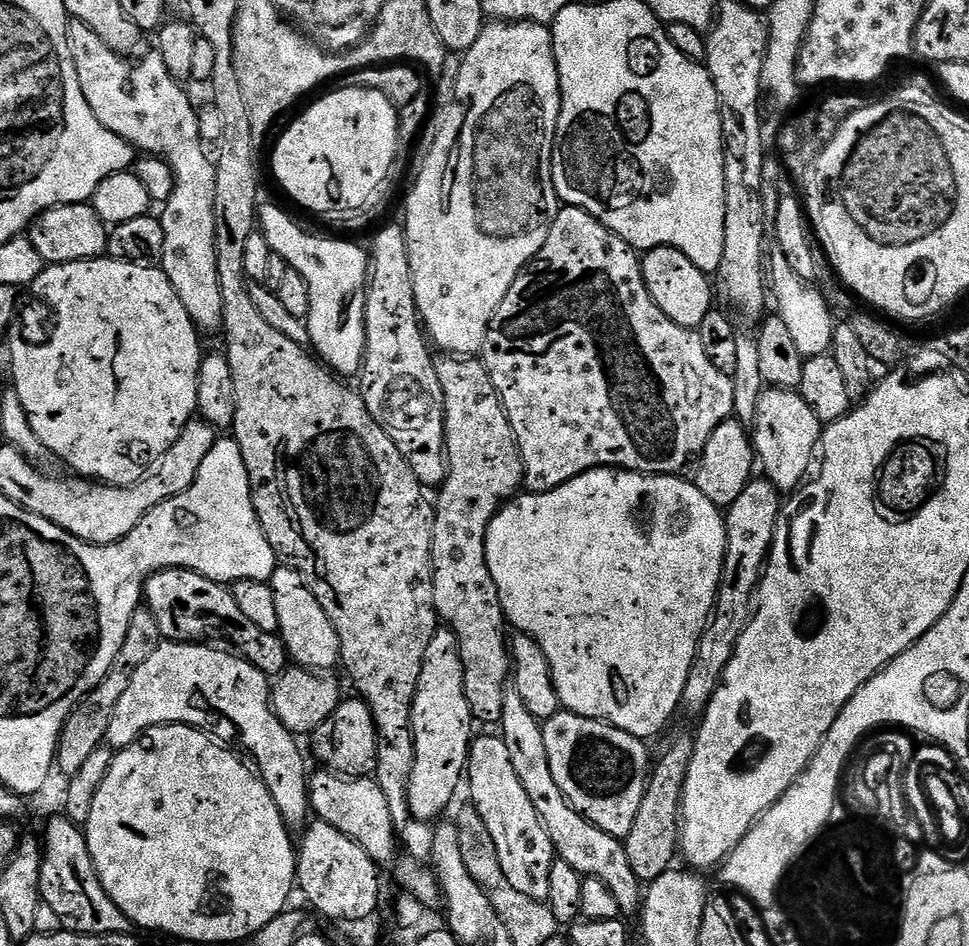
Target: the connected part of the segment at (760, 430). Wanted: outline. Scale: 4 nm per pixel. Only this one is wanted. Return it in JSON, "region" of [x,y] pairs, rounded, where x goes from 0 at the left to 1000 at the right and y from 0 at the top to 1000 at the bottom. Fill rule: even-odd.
{"region":[[[794,409],[782,421],[780,447],[775,449],[774,460],[782,490],[788,494],[787,502],[807,522],[816,522],[831,511],[838,490],[838,481],[843,481],[848,465],[848,449],[827,421],[825,413]]]}

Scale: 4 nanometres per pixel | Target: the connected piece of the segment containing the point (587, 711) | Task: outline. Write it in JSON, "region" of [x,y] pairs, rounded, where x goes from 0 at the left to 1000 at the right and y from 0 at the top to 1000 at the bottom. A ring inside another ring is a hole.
{"region":[[[610,495],[608,499],[596,501],[588,510],[584,510],[567,520],[534,523],[516,538],[516,542],[509,548],[502,560],[502,594],[506,598],[506,611],[510,611],[510,619],[514,619],[514,632],[518,636],[520,654],[527,663],[528,660],[533,663],[531,667],[536,671],[551,674],[551,679],[555,679],[555,683],[559,683],[559,691],[563,691],[563,700],[568,700],[572,725],[576,729],[576,738],[579,745],[585,752],[598,757],[604,757],[610,761],[626,761],[628,765],[632,765],[638,772],[646,772],[646,776],[654,776],[659,782],[666,784],[672,783],[672,778],[679,777],[692,763],[693,756],[700,753],[702,748],[704,729],[708,729],[708,717],[712,717],[712,704],[716,700],[716,691],[720,687],[720,679],[724,674],[731,654],[735,652],[735,643],[739,638],[739,625],[745,611],[745,598],[747,597],[747,587],[749,586],[748,542],[740,537],[737,531],[733,531],[733,526],[729,526],[729,522],[724,522],[724,518],[720,518],[713,506],[702,506],[706,505],[703,505],[701,502],[674,503],[663,499],[646,499],[639,495]]]}

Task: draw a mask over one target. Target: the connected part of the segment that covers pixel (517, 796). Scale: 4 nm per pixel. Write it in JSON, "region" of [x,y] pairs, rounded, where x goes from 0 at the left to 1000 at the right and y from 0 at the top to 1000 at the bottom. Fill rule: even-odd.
{"region":[[[492,777],[483,795],[481,813],[481,837],[487,840],[486,853],[493,856],[497,869],[502,869],[502,877],[506,877],[506,886],[510,886],[510,894],[514,894],[514,907],[518,907],[518,924],[520,932],[533,938],[547,950],[564,952],[568,945],[568,920],[575,909],[574,895],[568,890],[568,882],[561,870],[555,865],[555,856],[547,848],[543,835],[539,835],[539,827],[535,827],[535,818],[530,818],[530,809],[526,807],[526,793],[522,793],[519,777]]]}

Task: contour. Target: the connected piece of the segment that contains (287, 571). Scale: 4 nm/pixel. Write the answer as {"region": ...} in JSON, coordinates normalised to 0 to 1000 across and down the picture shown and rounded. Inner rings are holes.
{"region":[[[296,598],[286,599],[280,614],[283,624],[283,636],[287,644],[288,673],[297,684],[298,695],[309,705],[323,708],[343,708],[352,701],[351,675],[343,661],[343,654],[332,645],[328,632],[316,619],[311,609]]]}

